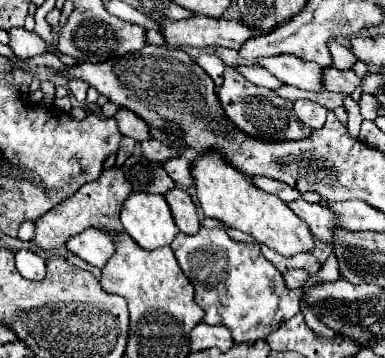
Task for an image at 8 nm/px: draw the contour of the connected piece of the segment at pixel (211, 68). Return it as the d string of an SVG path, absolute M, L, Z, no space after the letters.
M201 52L195 62L211 76L211 80L215 82L215 90L219 90L223 86L223 72L227 70L227 64L215 56L215 54L209 54L209 52Z

